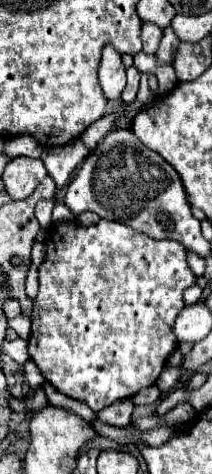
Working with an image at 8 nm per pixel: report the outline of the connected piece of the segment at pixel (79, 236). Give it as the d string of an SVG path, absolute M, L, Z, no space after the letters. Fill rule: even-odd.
M106 219L90 227L78 221L52 223L46 231L46 255L38 269L40 289L30 317L30 359L62 395L86 403L92 411L128 399L156 383L168 357L178 347L172 327L176 315L184 309L182 293L194 281L196 275L186 263L186 249L178 241L152 239L128 225Z

